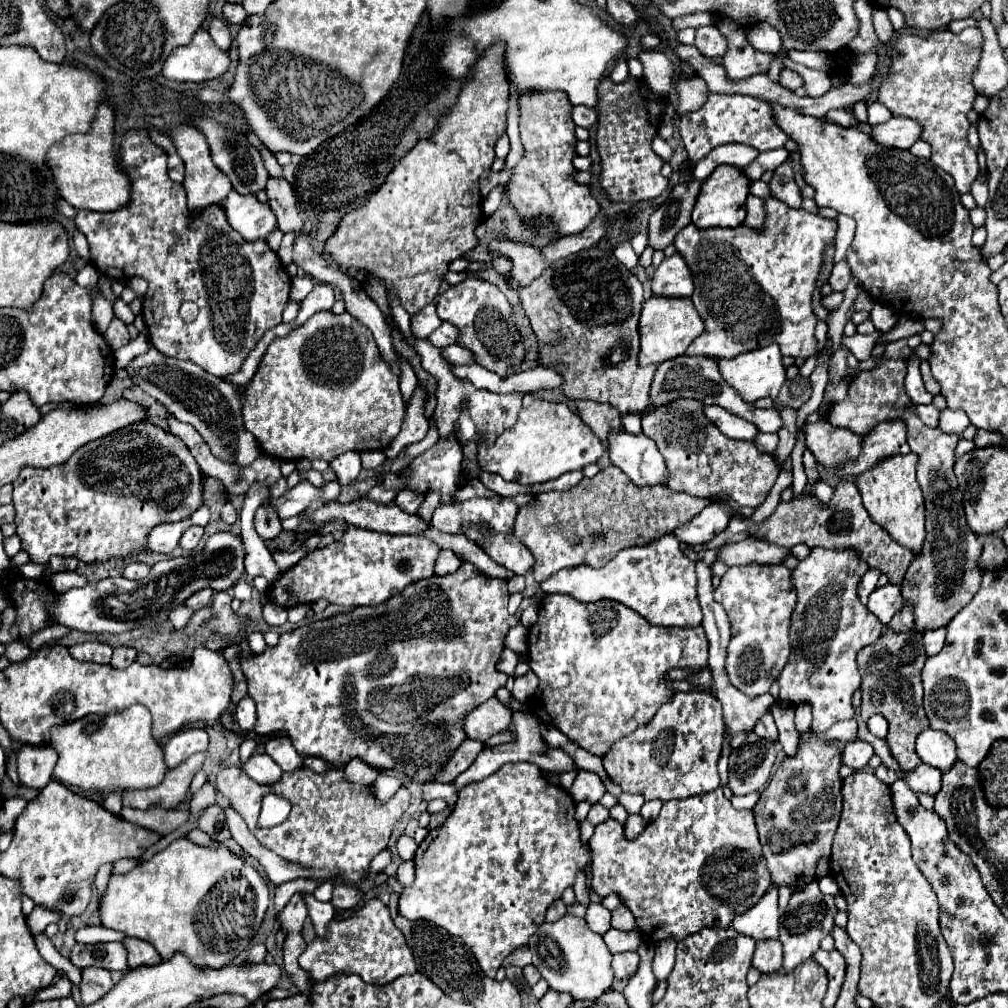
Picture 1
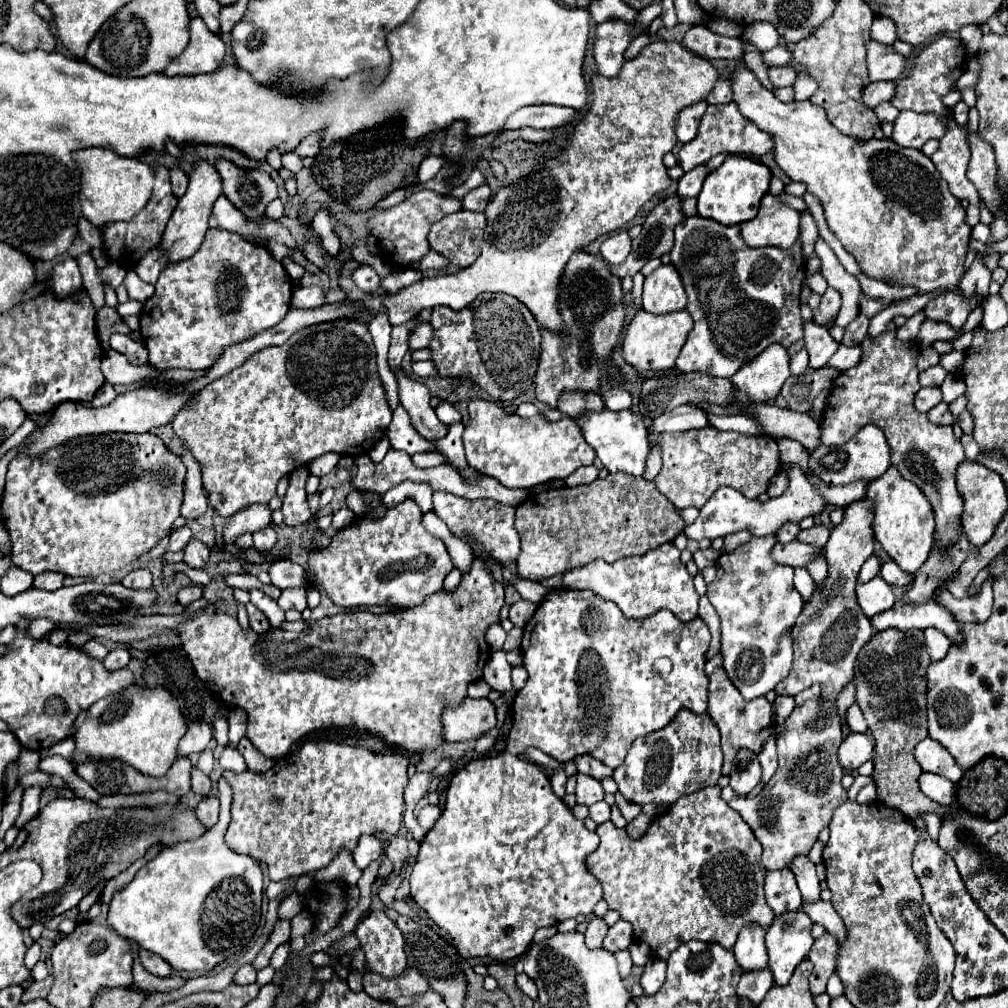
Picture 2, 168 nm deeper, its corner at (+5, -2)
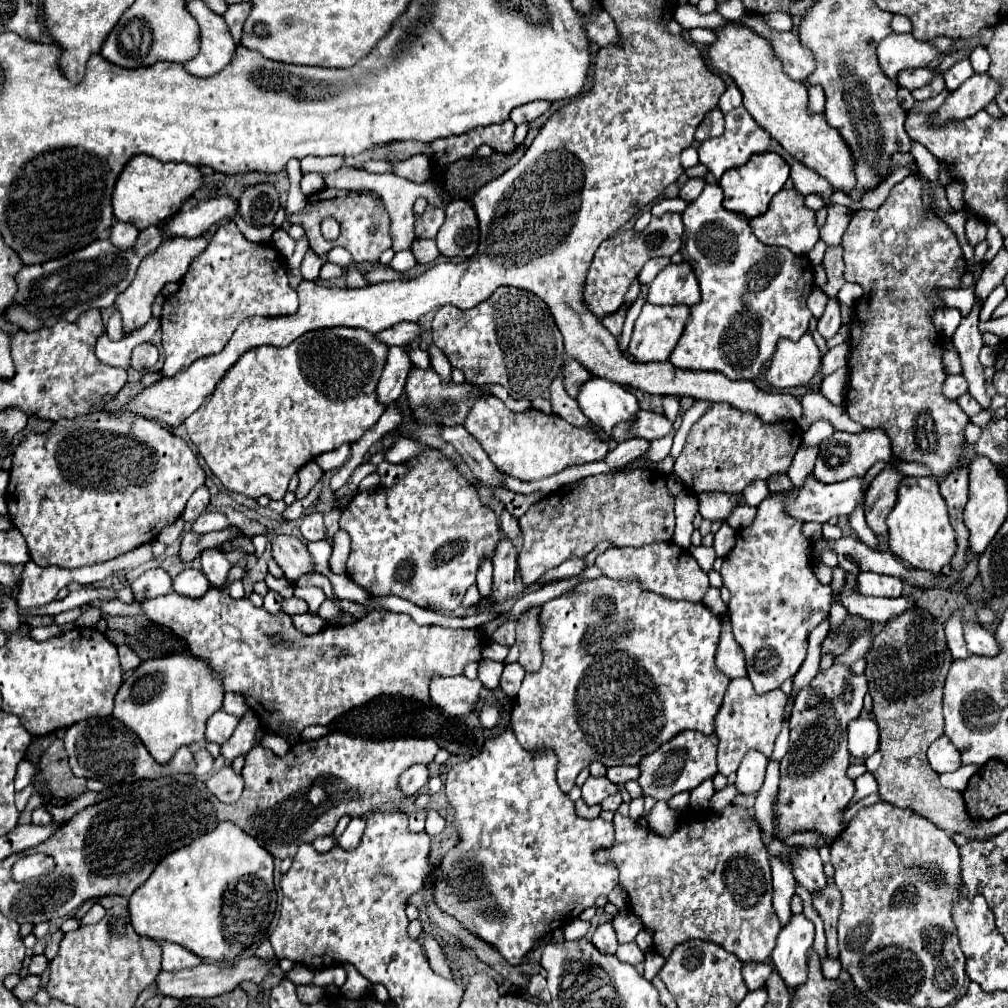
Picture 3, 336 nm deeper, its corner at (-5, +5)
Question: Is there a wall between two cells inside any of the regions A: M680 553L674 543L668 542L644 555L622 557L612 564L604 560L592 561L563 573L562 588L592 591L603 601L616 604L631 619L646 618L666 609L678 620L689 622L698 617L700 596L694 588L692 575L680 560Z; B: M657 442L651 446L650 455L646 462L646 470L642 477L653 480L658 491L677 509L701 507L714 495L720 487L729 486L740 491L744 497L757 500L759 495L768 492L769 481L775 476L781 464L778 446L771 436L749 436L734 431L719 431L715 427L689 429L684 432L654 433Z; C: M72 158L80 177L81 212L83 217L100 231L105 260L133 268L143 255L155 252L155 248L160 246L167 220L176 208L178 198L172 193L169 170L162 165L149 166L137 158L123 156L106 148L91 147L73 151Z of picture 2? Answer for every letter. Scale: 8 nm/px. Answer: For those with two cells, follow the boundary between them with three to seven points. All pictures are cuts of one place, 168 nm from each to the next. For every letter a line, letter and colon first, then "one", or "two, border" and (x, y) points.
A: one
B: two, border (655, 444), (660, 455), (661, 465), (654, 479)
C: two, border (151, 166), (154, 183), (149, 199), (145, 204), (130, 220), (110, 220), (97, 226)

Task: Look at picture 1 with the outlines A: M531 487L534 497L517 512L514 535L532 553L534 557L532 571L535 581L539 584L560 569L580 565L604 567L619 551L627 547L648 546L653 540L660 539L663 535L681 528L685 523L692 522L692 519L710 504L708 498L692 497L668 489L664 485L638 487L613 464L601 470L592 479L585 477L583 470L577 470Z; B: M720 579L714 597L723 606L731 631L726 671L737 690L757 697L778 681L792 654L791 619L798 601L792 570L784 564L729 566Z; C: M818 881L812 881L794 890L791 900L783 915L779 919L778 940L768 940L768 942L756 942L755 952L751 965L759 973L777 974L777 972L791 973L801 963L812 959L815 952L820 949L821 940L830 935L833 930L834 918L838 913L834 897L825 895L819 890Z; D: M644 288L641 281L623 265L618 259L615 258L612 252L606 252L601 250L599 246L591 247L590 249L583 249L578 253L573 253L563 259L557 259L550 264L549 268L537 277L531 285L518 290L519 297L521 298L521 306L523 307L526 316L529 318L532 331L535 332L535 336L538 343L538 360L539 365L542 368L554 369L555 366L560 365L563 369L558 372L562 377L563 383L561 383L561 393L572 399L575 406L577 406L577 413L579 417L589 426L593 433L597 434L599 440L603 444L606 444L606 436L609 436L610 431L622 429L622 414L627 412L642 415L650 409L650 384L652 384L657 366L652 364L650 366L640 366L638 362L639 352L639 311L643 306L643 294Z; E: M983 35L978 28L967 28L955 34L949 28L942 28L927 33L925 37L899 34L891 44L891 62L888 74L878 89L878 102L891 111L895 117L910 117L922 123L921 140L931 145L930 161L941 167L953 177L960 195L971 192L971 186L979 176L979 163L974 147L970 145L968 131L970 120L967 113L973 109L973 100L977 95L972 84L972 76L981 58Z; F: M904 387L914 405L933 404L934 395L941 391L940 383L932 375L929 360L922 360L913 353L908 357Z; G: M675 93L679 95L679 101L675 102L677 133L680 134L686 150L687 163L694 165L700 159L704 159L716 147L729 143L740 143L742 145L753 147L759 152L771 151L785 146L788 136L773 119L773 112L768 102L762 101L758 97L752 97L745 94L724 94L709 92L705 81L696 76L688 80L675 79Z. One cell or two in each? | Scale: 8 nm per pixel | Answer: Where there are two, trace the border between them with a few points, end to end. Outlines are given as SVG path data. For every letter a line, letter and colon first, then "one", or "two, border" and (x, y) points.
A: two, border (584, 477), (565, 490), (548, 490), (534, 495)
B: one
C: two, border (777, 940), (781, 946), (782, 971)
D: two, border (574, 401), (586, 398), (599, 402), (609, 402), (622, 413)
E: one
F: two, border (921, 359), (919, 363), (921, 379), (923, 385), (933, 395)
G: two, border (709, 92), (705, 101), (698, 109), (682, 114), (677, 118)

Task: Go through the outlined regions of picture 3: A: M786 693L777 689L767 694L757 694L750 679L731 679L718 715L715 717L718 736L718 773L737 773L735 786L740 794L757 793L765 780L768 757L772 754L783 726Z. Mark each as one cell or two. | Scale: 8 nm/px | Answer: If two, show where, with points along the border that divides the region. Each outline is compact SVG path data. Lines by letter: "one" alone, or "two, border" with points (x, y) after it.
A: two, border (767, 757), (760, 751), (751, 749), (741, 759), (737, 772)

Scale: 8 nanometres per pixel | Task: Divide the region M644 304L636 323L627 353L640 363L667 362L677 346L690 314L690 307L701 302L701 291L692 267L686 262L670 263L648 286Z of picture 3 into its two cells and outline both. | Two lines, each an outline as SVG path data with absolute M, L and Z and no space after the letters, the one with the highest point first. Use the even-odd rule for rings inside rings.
M686 262L670 263L648 286L646 300L657 305L695 306L701 302L701 291L692 267Z
M644 304L636 323L633 326L632 337L628 345L627 353L640 363L667 362L670 354L677 346L682 336L684 327L690 314L690 307L684 305L657 305Z

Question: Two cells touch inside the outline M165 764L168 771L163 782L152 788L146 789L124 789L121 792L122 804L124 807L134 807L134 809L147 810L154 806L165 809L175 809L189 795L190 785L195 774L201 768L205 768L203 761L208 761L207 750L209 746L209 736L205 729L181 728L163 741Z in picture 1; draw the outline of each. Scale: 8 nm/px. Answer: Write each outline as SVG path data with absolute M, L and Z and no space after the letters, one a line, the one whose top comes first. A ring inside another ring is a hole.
M181 728L163 741L165 764L174 769L194 753L207 752L209 736L205 729Z
M194 753L174 769L168 769L163 782L152 788L124 789L121 792L124 807L147 810L154 806L175 809L189 795L190 785L195 774L205 768L207 753Z

